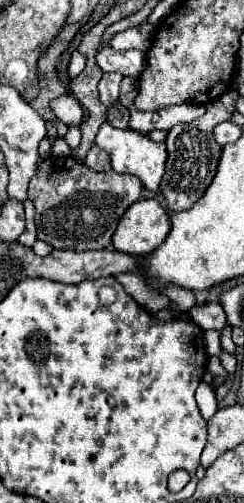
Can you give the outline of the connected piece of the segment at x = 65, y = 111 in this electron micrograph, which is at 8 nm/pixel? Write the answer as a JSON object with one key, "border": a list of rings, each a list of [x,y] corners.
{"border":[[[64,95],[50,102],[53,113],[64,125],[80,125],[84,119],[84,109],[72,95]]]}

